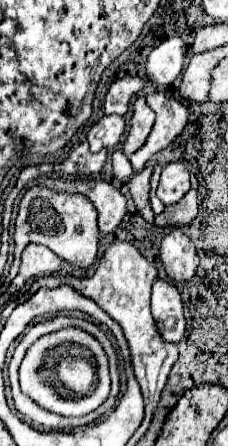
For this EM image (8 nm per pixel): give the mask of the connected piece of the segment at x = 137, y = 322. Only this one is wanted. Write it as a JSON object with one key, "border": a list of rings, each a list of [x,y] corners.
{"border":[[[114,240],[104,256],[102,262],[98,264],[96,272],[88,278],[76,278],[76,276],[42,276],[38,278],[32,286],[28,294],[34,294],[40,286],[62,286],[62,284],[70,284],[74,290],[78,290],[80,294],[92,298],[110,318],[114,318],[122,330],[124,336],[130,344],[130,352],[132,352],[132,364],[134,364],[134,374],[136,380],[142,388],[144,394],[144,404],[146,404],[146,416],[144,420],[152,420],[152,414],[160,402],[160,394],[166,386],[168,374],[178,358],[178,348],[172,342],[166,342],[160,334],[158,328],[154,324],[154,318],[150,314],[150,286],[156,278],[156,266],[150,264],[136,246],[122,242],[122,240]]]}

